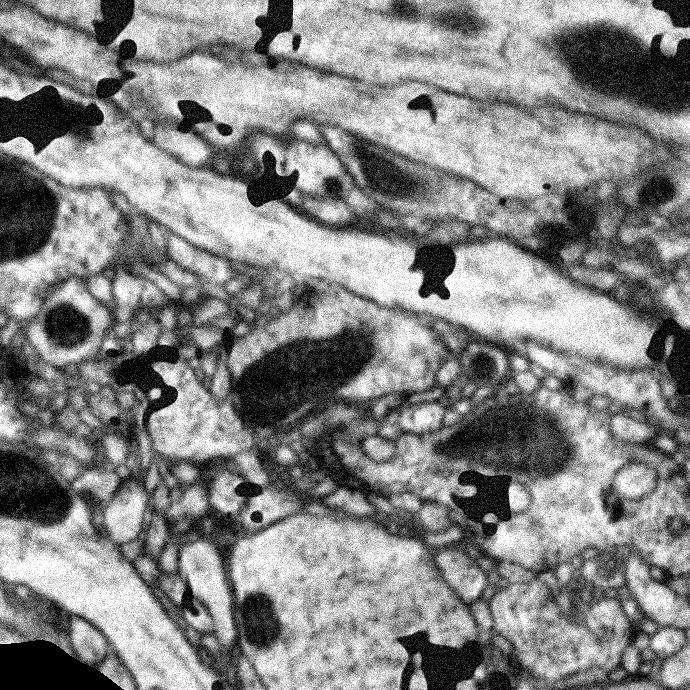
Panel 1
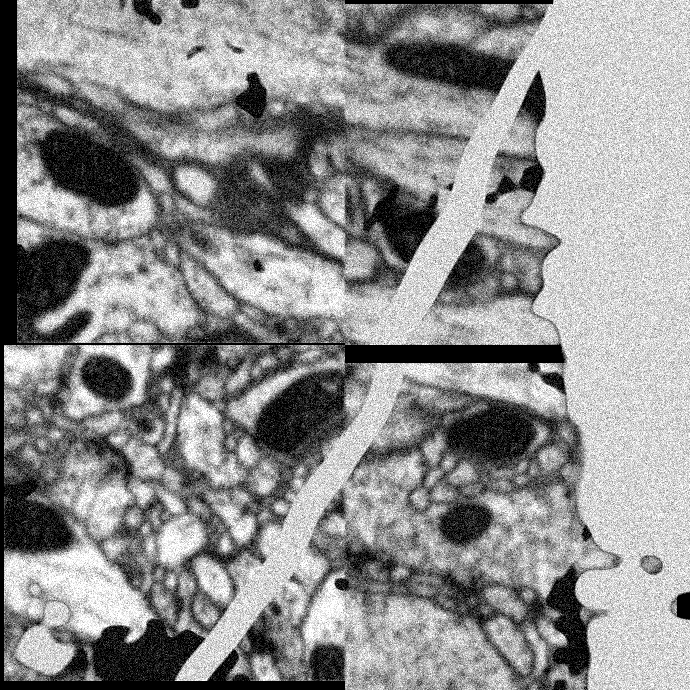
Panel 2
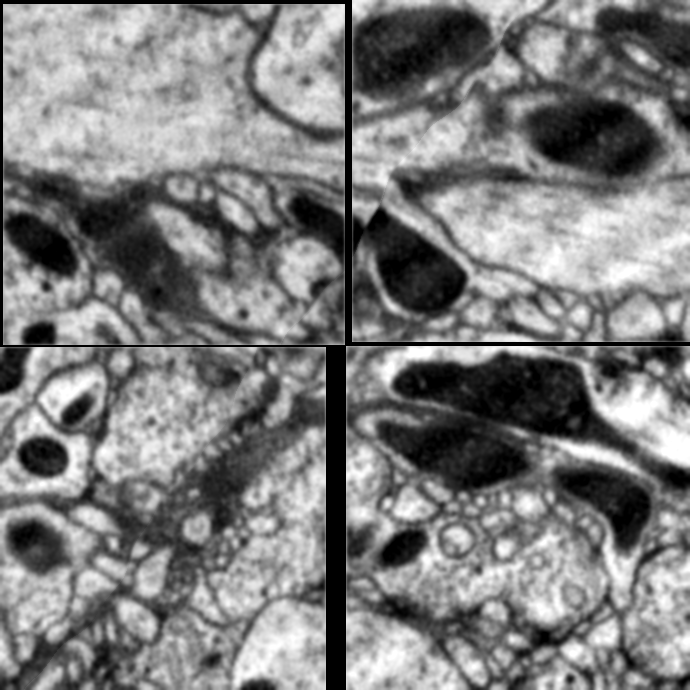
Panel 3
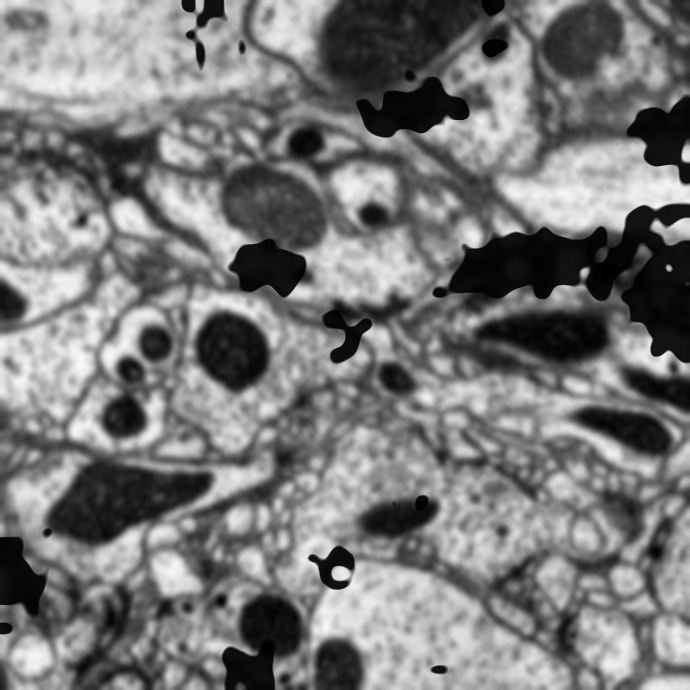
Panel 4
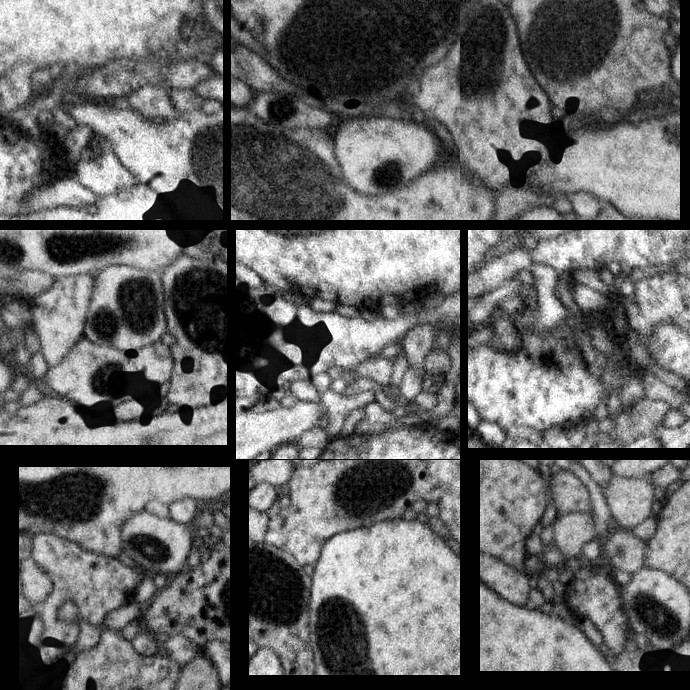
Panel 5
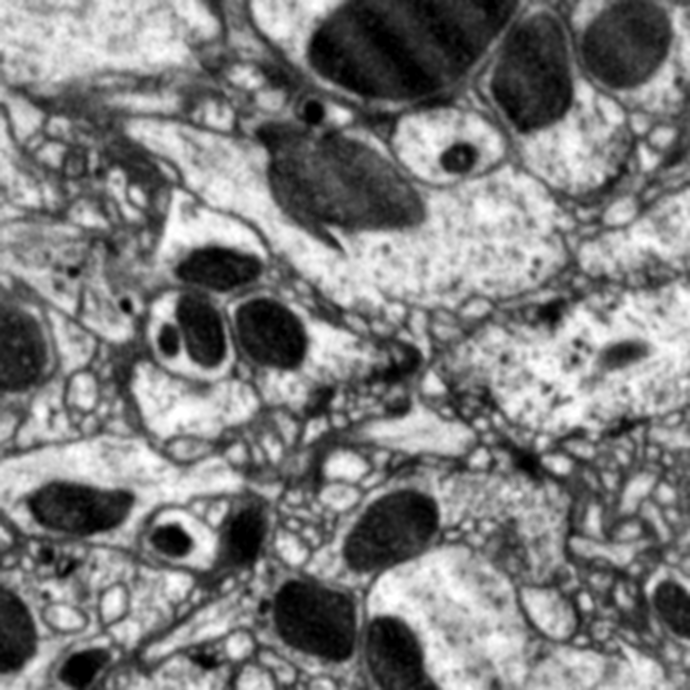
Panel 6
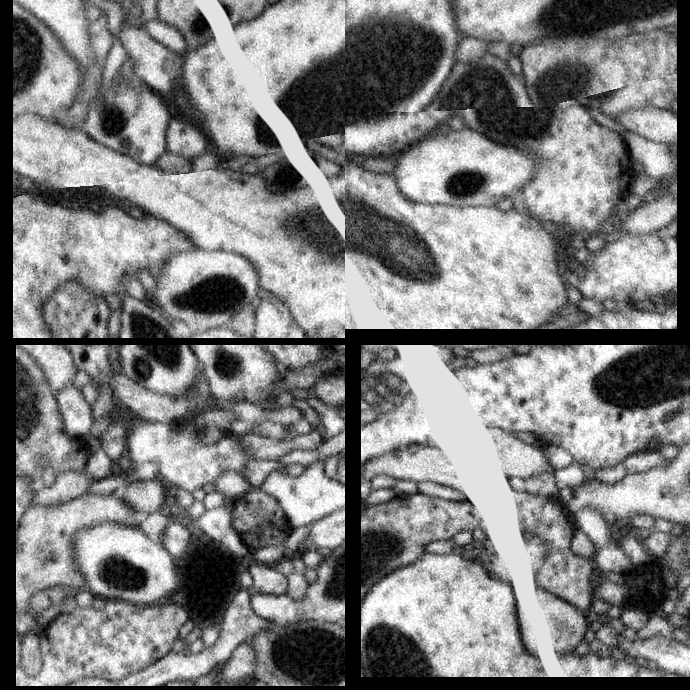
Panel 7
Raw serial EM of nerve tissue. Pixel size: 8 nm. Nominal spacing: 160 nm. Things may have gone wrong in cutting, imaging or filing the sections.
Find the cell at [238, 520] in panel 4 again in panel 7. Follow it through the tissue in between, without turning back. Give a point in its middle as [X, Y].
[329, 533]

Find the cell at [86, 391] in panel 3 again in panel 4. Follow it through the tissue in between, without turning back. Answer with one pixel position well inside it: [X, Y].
[144, 350]

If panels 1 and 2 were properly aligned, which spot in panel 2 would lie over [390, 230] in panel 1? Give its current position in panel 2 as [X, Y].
[383, 275]

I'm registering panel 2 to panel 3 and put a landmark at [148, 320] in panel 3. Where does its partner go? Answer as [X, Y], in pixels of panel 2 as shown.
[207, 245]

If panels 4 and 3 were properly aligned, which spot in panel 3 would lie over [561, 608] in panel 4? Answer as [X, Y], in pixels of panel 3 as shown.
[512, 660]

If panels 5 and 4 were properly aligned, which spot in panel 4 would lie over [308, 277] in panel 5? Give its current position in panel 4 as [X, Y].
[309, 301]

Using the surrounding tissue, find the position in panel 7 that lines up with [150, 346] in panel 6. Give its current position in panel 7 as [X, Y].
[127, 385]

